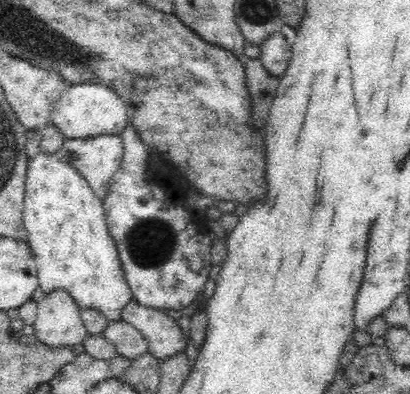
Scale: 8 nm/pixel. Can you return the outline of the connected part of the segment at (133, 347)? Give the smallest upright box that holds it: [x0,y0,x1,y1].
[101,320,148,360]

